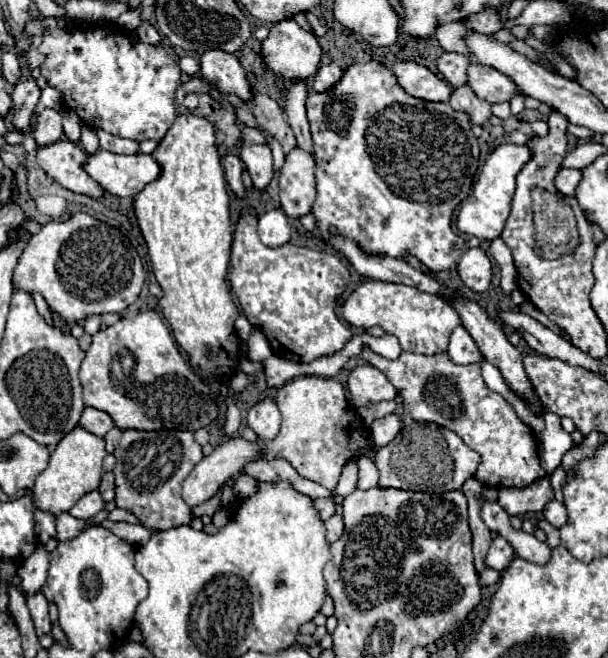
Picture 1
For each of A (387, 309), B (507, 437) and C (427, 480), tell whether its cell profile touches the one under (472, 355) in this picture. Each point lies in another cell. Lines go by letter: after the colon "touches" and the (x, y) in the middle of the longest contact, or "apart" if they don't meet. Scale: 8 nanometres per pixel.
A: touches (449, 336)
B: touches (458, 363)
C: apart

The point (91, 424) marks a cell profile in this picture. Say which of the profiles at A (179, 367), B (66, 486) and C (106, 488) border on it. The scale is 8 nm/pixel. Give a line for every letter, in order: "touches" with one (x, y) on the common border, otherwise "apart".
A: touches (102, 411)
B: touches (89, 431)
C: apart

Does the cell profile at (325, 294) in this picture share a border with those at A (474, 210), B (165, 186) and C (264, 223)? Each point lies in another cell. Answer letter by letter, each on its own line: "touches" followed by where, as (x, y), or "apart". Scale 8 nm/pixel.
A: apart
B: touches (229, 268)
C: touches (261, 240)

